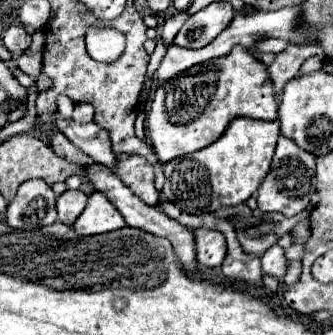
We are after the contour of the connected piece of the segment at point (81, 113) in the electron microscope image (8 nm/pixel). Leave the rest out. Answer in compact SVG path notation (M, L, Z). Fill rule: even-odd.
M77 103L77 105L75 105L75 111L73 111L73 119L75 119L75 121L79 121L79 123L93 121L93 105Z

